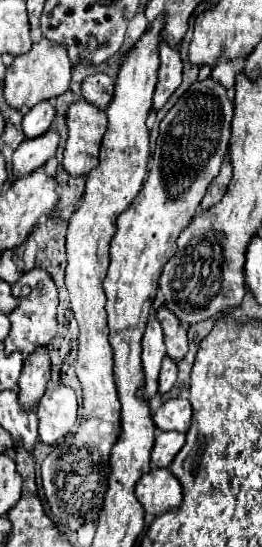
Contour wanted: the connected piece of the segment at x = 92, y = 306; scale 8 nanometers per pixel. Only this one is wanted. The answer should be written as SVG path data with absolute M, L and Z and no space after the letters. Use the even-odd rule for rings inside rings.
M154 19L152 27L142 35L128 59L122 63L116 77L114 99L106 109L108 131L102 139L100 165L86 177L86 191L82 207L70 217L66 235L66 287L74 317L80 327L80 349L76 359L76 375L82 383L82 415L76 433L68 441L60 441L52 447L50 455L42 463L42 485L54 519L66 525L70 531L80 529L86 521L98 523L98 515L104 505L106 485L110 479L110 451L118 441L120 427L120 401L116 383L112 377L112 347L108 343L106 325L106 295L102 283L108 273L108 249L110 239L116 233L116 217L128 209L130 201L138 195L144 177L148 173L148 127L146 119L152 109L152 95L158 75L158 37L164 27L164 19Z

